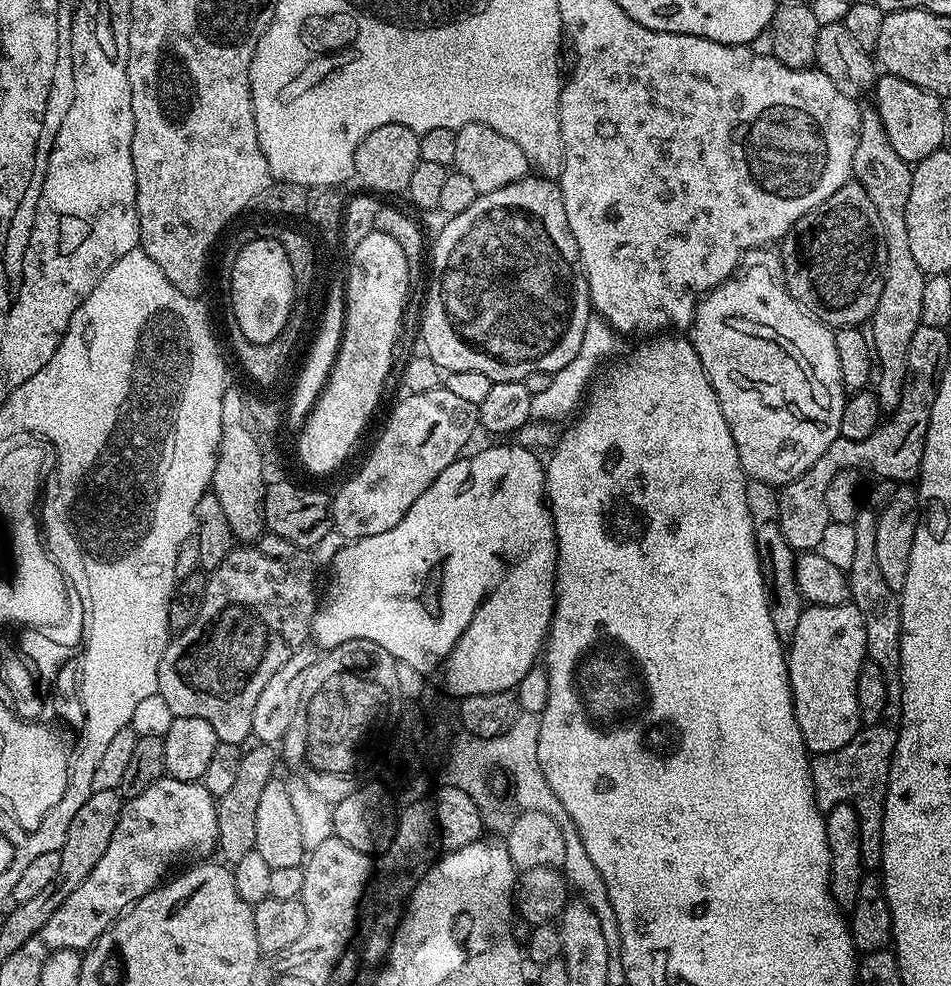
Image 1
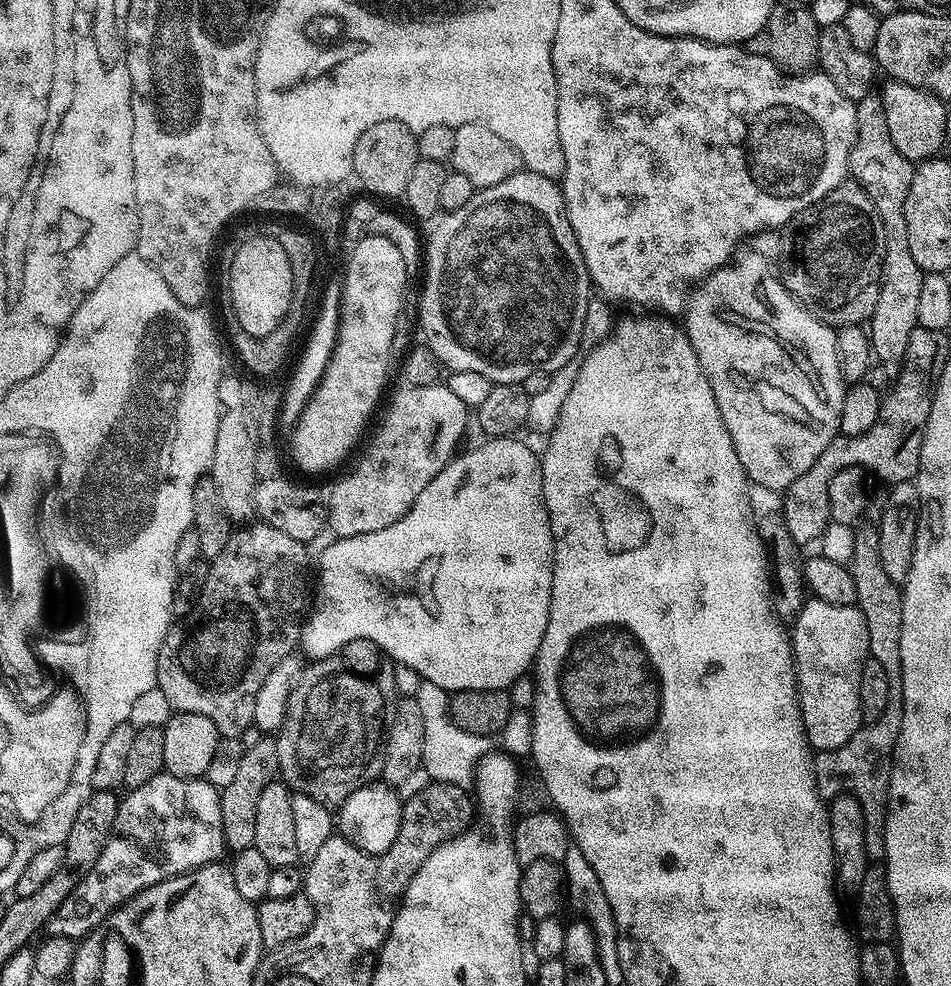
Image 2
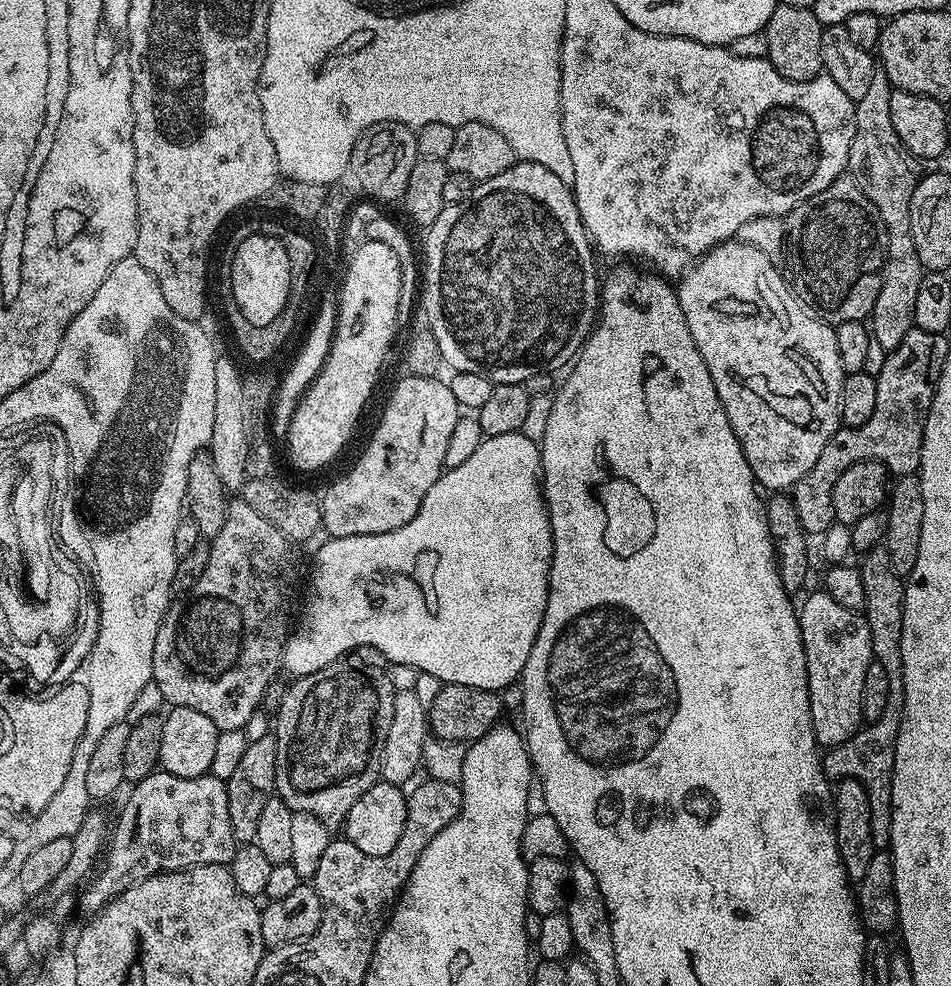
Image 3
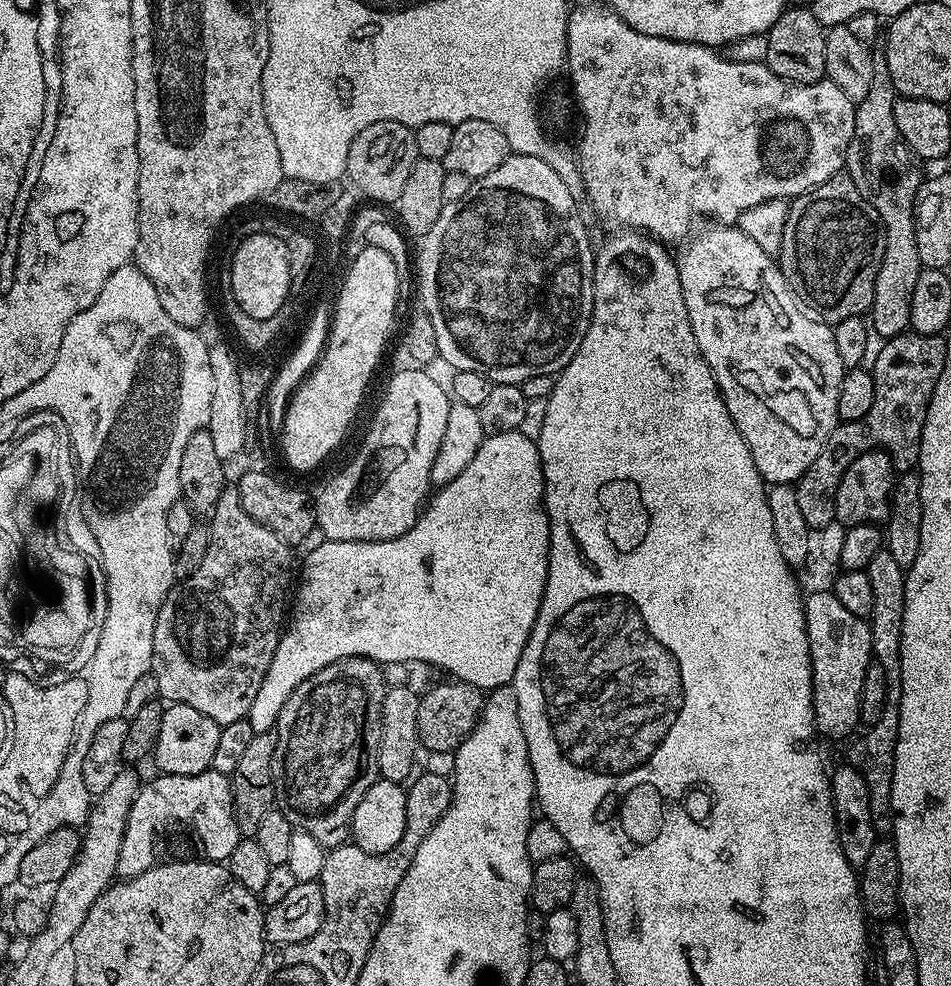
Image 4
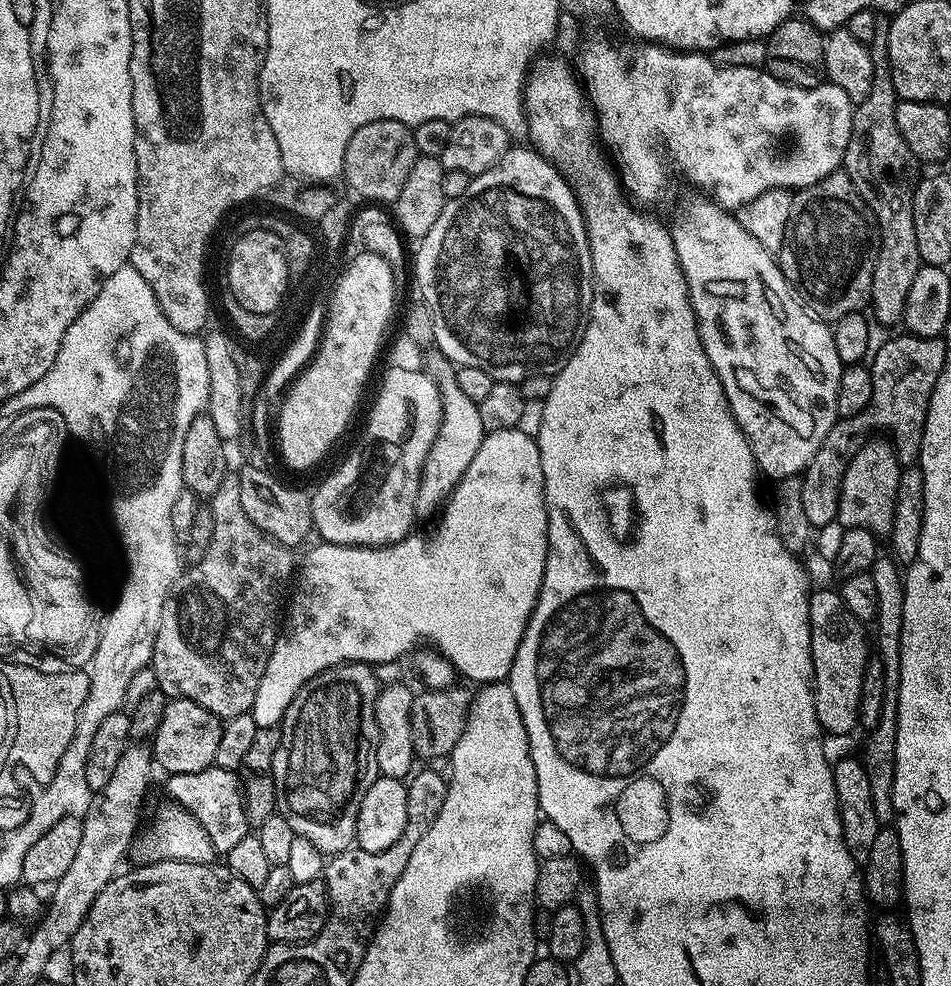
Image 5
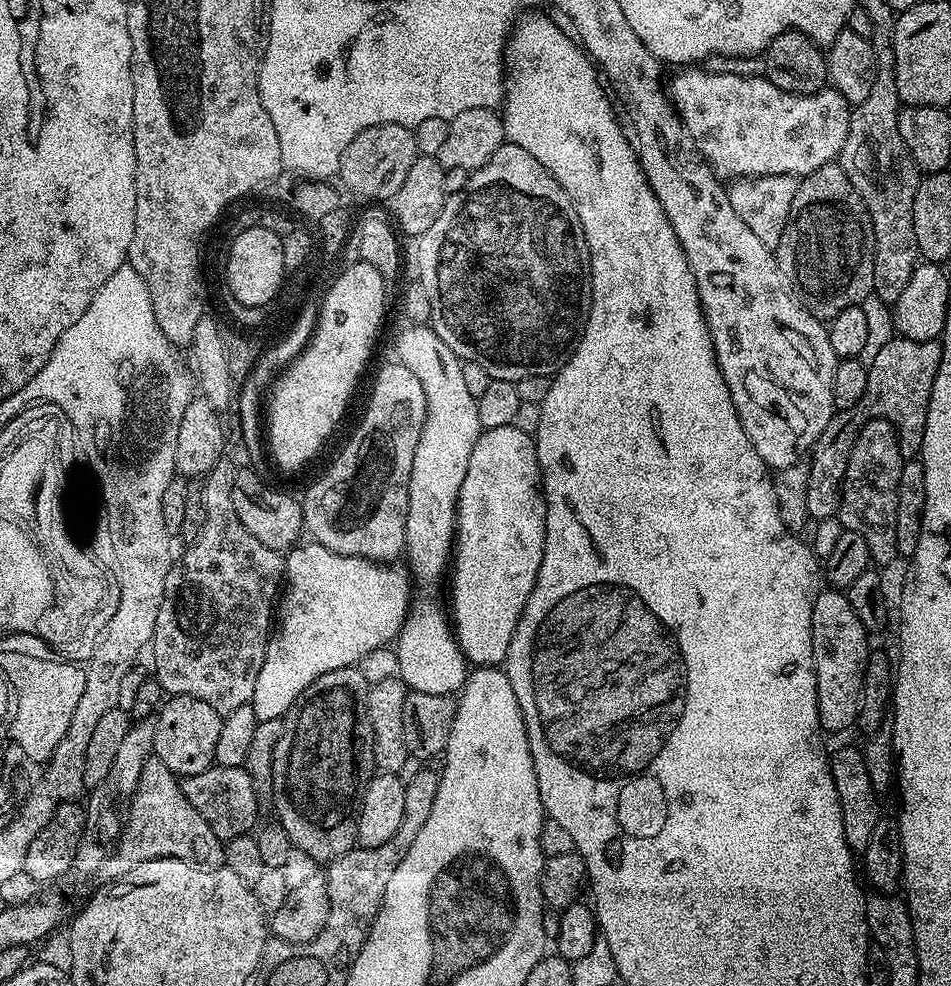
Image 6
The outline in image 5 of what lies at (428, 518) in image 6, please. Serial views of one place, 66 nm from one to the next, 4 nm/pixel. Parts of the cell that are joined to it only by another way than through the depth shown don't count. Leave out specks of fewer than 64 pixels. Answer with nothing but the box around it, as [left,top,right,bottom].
[416,358,486,518]

